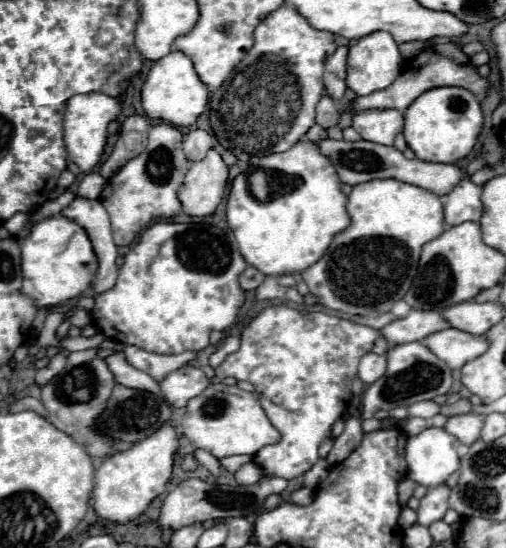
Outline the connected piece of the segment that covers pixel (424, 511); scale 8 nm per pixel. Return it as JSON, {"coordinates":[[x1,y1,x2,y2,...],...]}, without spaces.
{"coordinates":[[446,485,428,489,426,497,420,499,420,507,416,511,418,513,418,525,428,527,430,523,442,519,446,509,448,509,448,495,450,495,450,489]]}

